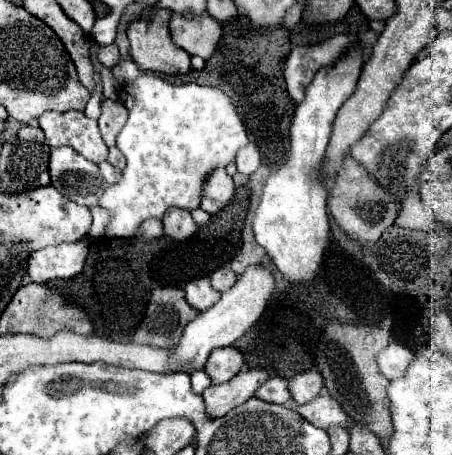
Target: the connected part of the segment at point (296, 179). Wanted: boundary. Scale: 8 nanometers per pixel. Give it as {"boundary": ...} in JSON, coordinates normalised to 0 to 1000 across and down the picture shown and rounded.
{"boundary":[[[788,101],[770,127],[757,127],[735,154],[704,154],[677,193],[677,215],[659,229],[642,277],[642,343],[597,382],[562,479],[566,532],[588,549],[611,589],[646,624],[681,624],[699,611],[717,554],[730,532],[730,484],[721,466],[726,422],[704,391],[717,334],[726,325],[743,246],[783,202],[801,154],[801,105]]]}

